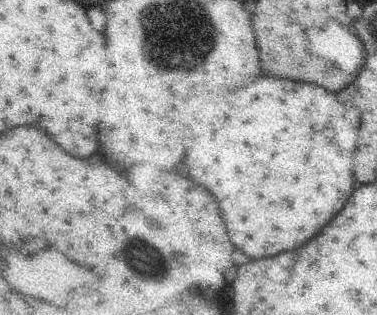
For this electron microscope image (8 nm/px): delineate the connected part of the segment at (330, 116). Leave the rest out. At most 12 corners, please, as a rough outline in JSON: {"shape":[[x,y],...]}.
{"shape":[[261,77],[197,113],[187,173],[251,259],[355,191],[357,109]]}

